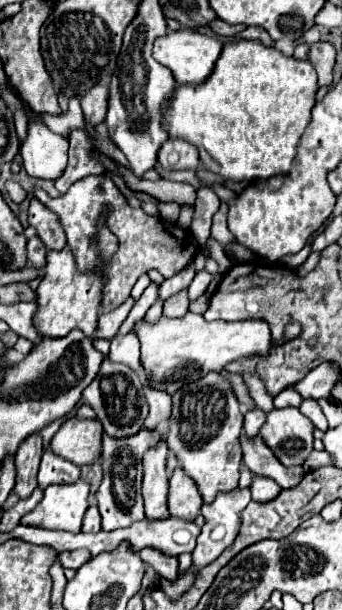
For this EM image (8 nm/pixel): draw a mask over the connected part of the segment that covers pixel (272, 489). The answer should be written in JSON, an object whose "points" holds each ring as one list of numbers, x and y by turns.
{"points":[[252,475,252,485,250,485,250,491,252,491,252,499,254,501,270,501,274,499,282,489,278,487,278,483,274,483,272,479,262,479,258,475]]}

